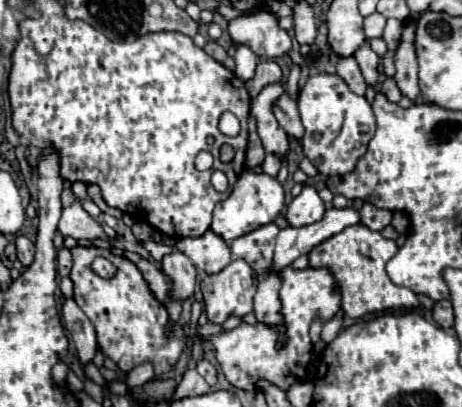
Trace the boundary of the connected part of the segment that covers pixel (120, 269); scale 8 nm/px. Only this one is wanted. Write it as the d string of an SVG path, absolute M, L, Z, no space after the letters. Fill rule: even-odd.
M76 246L72 250L72 256L74 256L74 266L70 278L74 282L74 300L88 316L88 320L94 324L98 336L98 348L102 350L102 354L112 358L122 372L130 372L134 366L142 362L152 362L158 376L172 370L184 348L182 326L174 324L172 336L170 338L164 336L168 324L168 312L156 300L156 296L152 296L146 280L142 278L142 272L124 256L114 256L110 250L102 248ZM96 256L108 258L116 266L116 274L110 280L104 280L92 270L92 260Z

